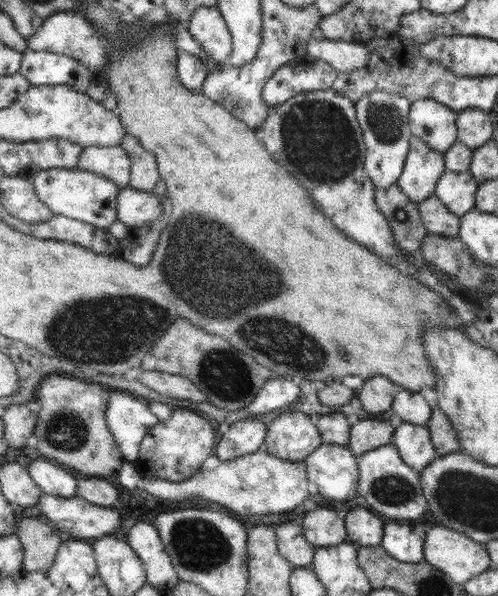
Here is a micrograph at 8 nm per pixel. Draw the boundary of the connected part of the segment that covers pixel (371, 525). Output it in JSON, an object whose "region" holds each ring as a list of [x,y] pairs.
{"region":[[[357,505],[354,508],[356,510],[343,514],[348,532],[347,542],[357,547],[381,545],[385,524],[379,514]]]}

